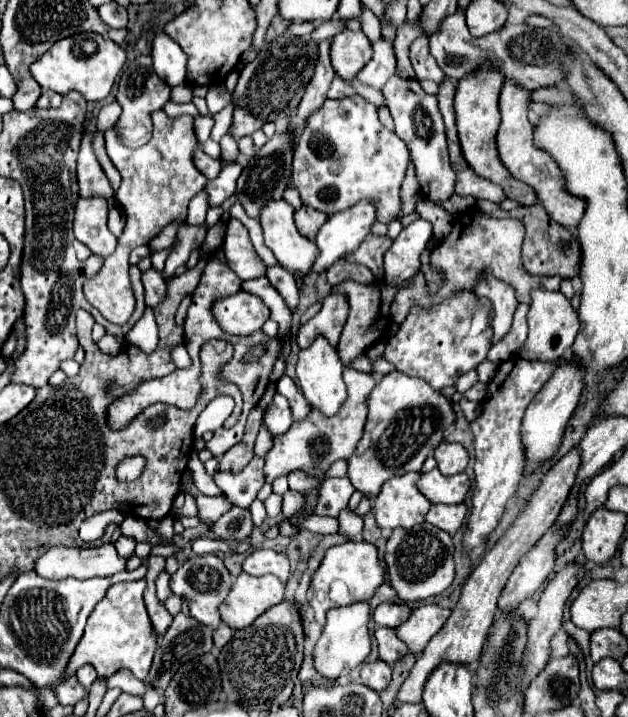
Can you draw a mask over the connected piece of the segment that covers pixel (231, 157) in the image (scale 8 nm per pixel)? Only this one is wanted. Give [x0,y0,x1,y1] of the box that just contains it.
[220,134,238,162]

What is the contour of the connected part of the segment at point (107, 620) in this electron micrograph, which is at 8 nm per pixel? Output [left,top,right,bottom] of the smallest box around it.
[60,580,156,680]

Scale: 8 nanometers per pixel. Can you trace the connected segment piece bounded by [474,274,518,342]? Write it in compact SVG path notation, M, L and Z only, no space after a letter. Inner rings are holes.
M486 274L478 280L474 294L478 298L486 298L492 302L492 310L494 310L492 330L494 330L494 342L498 342L510 330L512 316L518 306L516 296L514 296L514 288L510 288L510 284Z

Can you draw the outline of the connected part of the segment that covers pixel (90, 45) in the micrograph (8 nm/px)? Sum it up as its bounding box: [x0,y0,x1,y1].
[30,32,124,102]

